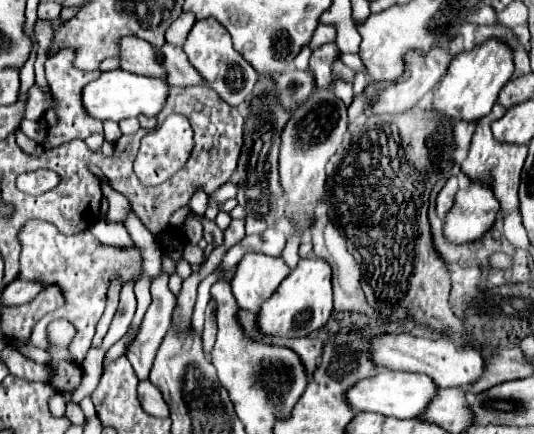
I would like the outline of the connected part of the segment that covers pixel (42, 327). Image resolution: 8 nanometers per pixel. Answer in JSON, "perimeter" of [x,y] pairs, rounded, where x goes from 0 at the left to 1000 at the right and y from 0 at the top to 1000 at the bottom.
{"perimeter":[[[56,507],[45,521],[45,539],[37,548],[41,562],[41,590],[37,590],[37,645],[67,645],[79,654],[101,654],[116,668],[124,696],[120,710],[109,710],[97,724],[86,724],[86,733],[79,733],[64,756],[60,756],[54,788],[51,825],[73,832],[79,839],[94,834],[94,818],[86,806],[94,800],[90,788],[86,751],[90,742],[105,737],[105,733],[124,733],[131,737],[146,770],[135,788],[135,804],[129,804],[135,823],[152,839],[165,802],[172,797],[172,779],[176,779],[176,760],[180,747],[195,719],[195,700],[199,700],[199,677],[206,664],[206,650],[213,641],[228,645],[228,659],[247,650],[255,654],[266,641],[266,590],[262,590],[262,571],[258,567],[243,567],[243,571],[217,571],[217,567],[199,567],[187,562],[165,530],[146,535],[139,544],[116,544],[101,521],[86,516],[86,512],[71,512],[71,507]]]}

